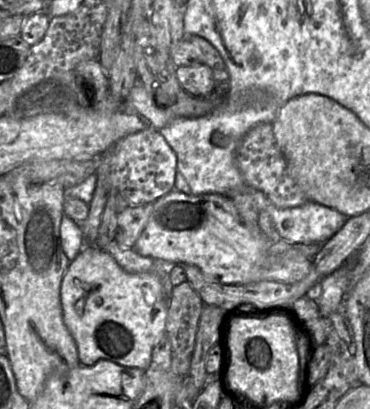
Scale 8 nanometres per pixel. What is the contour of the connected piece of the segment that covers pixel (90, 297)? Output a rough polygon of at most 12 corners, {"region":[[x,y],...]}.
{"region":[[85,245],[61,283],[81,365],[146,370],[166,334],[153,272]]}

